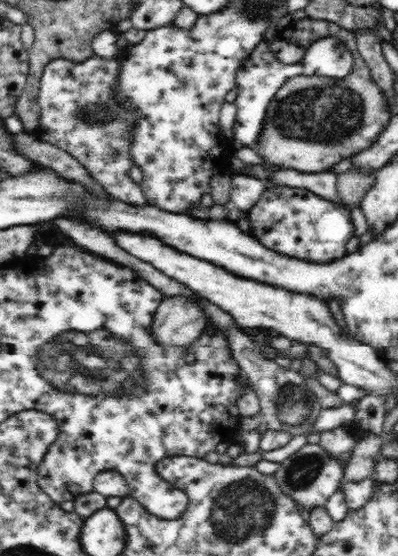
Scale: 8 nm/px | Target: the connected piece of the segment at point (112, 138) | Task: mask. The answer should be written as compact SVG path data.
M93 55L79 63L66 59L48 62L41 76L37 98L41 111L38 113L38 124L32 132L37 137L41 136L50 144L61 148L64 152L72 154L82 164L82 167L90 173L90 177L98 180L98 183L112 197L116 197L118 201L124 201L126 204L142 206L147 204L146 198L141 192L140 186L134 184L127 174L133 166L128 154L128 142L130 142L128 132L132 128L132 122L134 122L134 113L116 106L116 101L112 97L112 86L116 82L118 70L120 70L120 58L108 60Z

